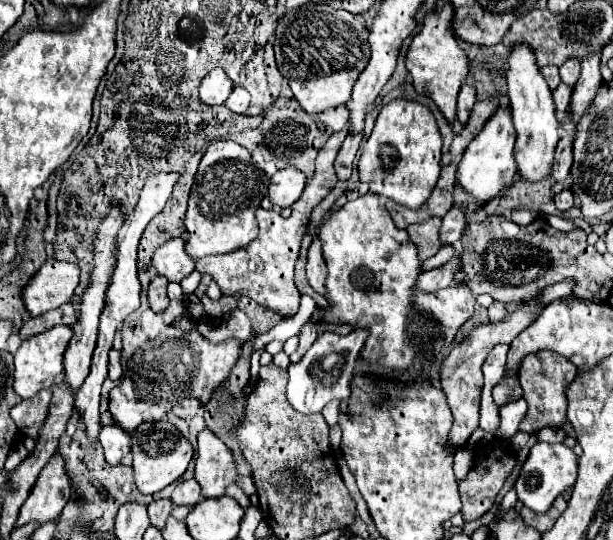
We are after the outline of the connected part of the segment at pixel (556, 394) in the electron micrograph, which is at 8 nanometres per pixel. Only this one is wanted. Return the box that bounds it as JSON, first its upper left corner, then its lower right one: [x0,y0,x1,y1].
[519,350,577,432]

